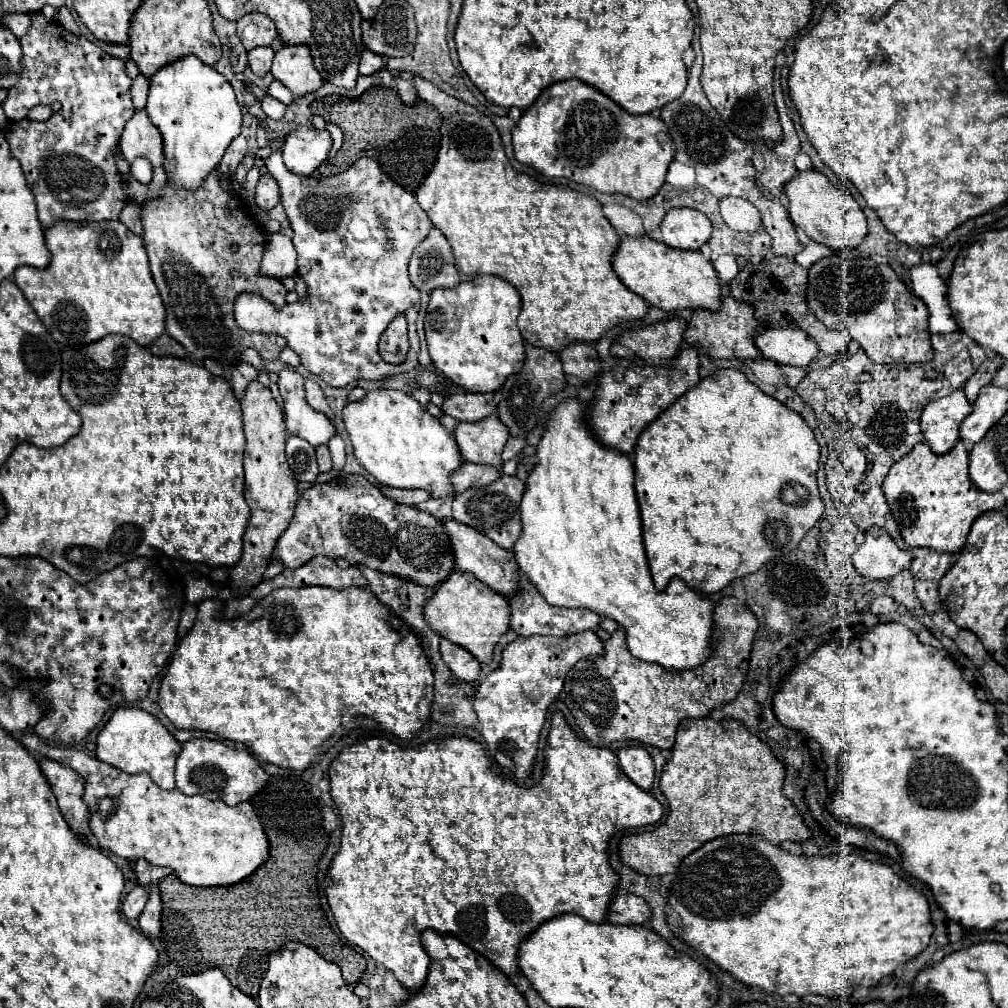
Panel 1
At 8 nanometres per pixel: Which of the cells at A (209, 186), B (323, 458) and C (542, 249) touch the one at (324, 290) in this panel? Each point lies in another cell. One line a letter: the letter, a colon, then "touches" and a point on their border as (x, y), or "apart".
A: touches (257, 330)
B: apart
C: touches (423, 210)

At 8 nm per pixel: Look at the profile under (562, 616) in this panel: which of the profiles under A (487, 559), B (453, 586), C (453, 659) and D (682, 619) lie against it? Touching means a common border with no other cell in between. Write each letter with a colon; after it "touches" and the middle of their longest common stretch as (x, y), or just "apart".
A: touches (517, 588)
B: touches (510, 611)
C: apart
D: touches (556, 605)

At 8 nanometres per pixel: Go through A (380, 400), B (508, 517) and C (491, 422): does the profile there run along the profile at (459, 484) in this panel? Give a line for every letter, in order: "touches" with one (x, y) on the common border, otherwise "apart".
A: touches (452, 474)
B: touches (478, 487)
C: touches (482, 464)

